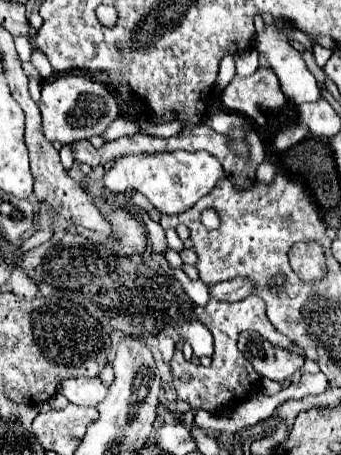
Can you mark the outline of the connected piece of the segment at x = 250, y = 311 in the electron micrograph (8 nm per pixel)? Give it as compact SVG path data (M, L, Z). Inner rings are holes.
M249 295L249 299L241 299L235 303L227 303L227 301L219 301L215 297L209 299L209 303L205 307L195 307L195 317L197 321L201 321L213 335L213 363L211 367L201 367L201 365L193 365L191 361L185 359L183 351L179 347L175 347L175 355L171 359L171 373L173 373L173 387L179 395L179 399L183 399L185 403L191 405L191 409L205 409L211 415L215 415L217 411L221 411L221 407L227 405L235 405L241 399L245 399L257 385L257 381L261 383L261 375L253 369L253 365L245 359L245 355L241 353L241 349L237 347L237 339L243 331L247 329L255 329L259 331L273 347L281 347L293 353L303 355L303 349L297 347L295 343L291 343L285 335L277 333L275 327L271 325L271 321L267 319L265 313L265 303L261 297L257 295Z

